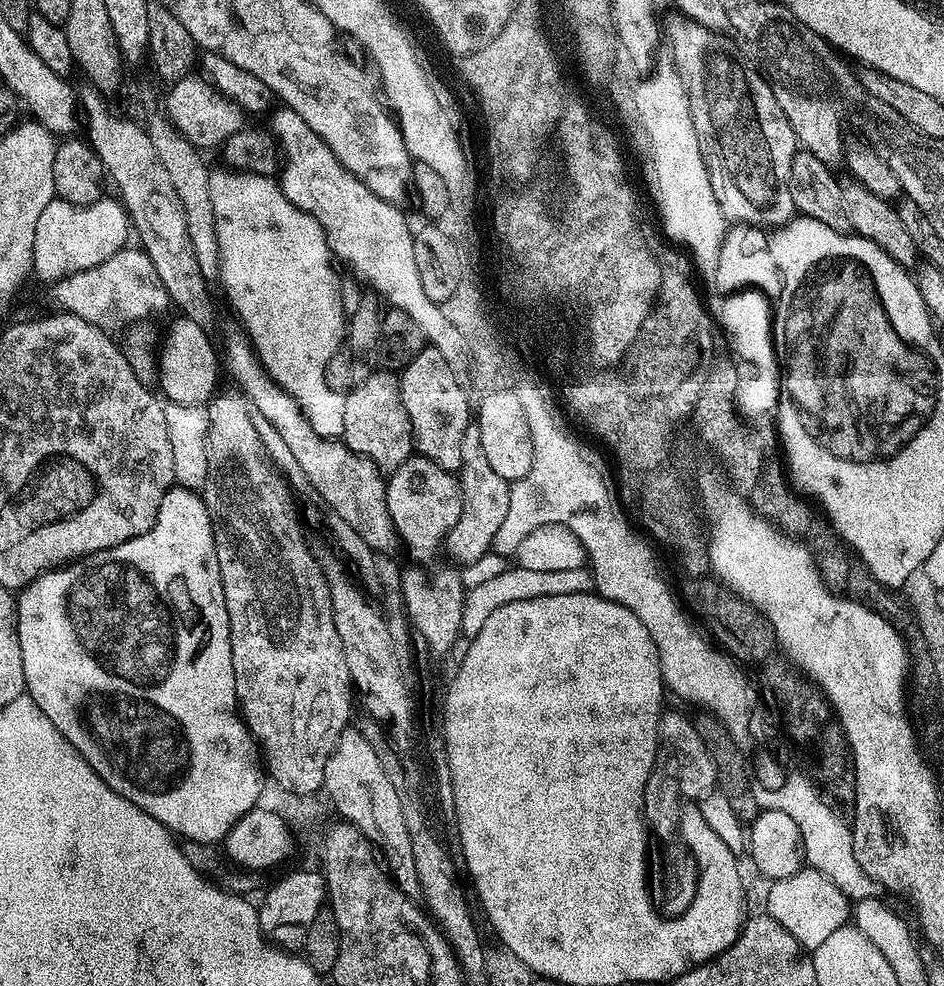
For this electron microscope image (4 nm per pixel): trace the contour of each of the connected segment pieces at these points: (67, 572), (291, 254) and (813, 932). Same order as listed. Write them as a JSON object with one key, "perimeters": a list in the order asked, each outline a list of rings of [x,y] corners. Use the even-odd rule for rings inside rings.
{"perimeters":[[[[179,486],[172,487],[166,494],[166,498],[162,498],[162,506],[158,510],[158,518],[154,522],[154,526],[150,530],[146,530],[146,534],[142,534],[138,538],[130,538],[126,542],[122,542],[118,546],[108,548],[104,552],[95,552],[93,556],[82,560],[77,560],[59,570],[44,572],[33,580],[27,588],[19,593],[16,603],[16,635],[18,642],[21,644],[22,667],[25,671],[25,686],[27,695],[34,698],[34,702],[38,702],[38,710],[42,714],[46,714],[46,718],[50,718],[50,722],[54,722],[54,726],[58,726],[58,730],[66,738],[66,742],[70,742],[70,746],[74,746],[74,750],[78,750],[78,754],[82,754],[82,758],[86,758],[86,762],[91,768],[102,777],[105,784],[110,786],[112,792],[117,792],[121,800],[129,800],[134,802],[134,806],[138,806],[142,810],[146,810],[146,814],[150,814],[150,818],[154,818],[158,822],[166,825],[169,833],[175,834],[184,840],[197,840],[203,844],[216,844],[223,841],[228,831],[234,827],[244,814],[251,808],[254,808],[258,802],[259,791],[262,790],[263,782],[266,777],[265,769],[262,767],[262,753],[252,738],[252,733],[248,730],[248,725],[238,715],[238,701],[236,698],[236,683],[234,682],[234,662],[230,654],[230,614],[226,614],[226,594],[222,590],[222,574],[218,566],[218,554],[214,546],[214,530],[210,522],[210,514],[208,507],[204,505],[203,495],[197,494],[193,489],[182,488]]],[[[231,170],[232,172],[216,172],[213,171],[209,175],[210,180],[210,206],[213,207],[214,214],[214,230],[218,240],[218,250],[220,252],[220,271],[218,279],[224,283],[224,292],[228,295],[228,300],[232,303],[234,311],[240,315],[243,331],[248,333],[248,339],[251,340],[253,348],[256,350],[256,357],[260,360],[260,365],[266,369],[274,378],[274,382],[278,382],[280,388],[286,390],[300,404],[305,418],[314,426],[314,430],[319,436],[327,436],[329,438],[343,437],[342,421],[344,411],[346,411],[346,402],[341,393],[336,392],[326,382],[324,371],[326,370],[326,362],[330,362],[330,358],[336,353],[336,349],[340,347],[346,335],[346,313],[342,306],[342,298],[340,297],[340,276],[336,272],[337,265],[334,263],[334,257],[328,243],[324,237],[324,227],[310,215],[309,212],[303,212],[298,206],[294,206],[286,198],[286,194],[280,188],[279,183],[271,176],[259,176],[253,172],[241,172],[239,170]]],[[[804,866],[790,878],[773,880],[768,887],[767,915],[776,919],[781,926],[803,946],[814,950],[834,934],[834,930],[845,927],[850,920],[850,901],[847,896],[818,870]]]]}

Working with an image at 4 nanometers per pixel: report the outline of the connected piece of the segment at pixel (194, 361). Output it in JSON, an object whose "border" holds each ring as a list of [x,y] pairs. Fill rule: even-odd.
{"border":[[[178,316],[168,328],[159,359],[159,391],[173,404],[205,405],[215,393],[220,371],[220,356],[203,325],[185,316]]]}

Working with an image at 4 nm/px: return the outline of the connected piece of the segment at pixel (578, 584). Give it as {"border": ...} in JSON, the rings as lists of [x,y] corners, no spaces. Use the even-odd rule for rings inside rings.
{"border":[[[520,565],[510,566],[502,574],[493,577],[492,580],[482,582],[465,591],[462,608],[461,635],[468,640],[476,637],[486,619],[499,606],[509,605],[510,602],[528,601],[530,598],[554,597],[555,594],[576,594],[595,591],[596,583],[589,567],[585,565],[571,570],[561,571],[536,571],[524,568]]]}

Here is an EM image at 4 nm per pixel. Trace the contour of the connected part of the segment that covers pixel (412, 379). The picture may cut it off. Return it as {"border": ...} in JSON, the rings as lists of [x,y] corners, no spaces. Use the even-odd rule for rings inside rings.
{"border":[[[425,346],[399,373],[402,404],[412,420],[412,439],[417,453],[430,458],[447,472],[459,473],[462,466],[462,438],[473,419],[474,412],[468,409],[465,385],[454,378],[446,358],[438,350]]]}

